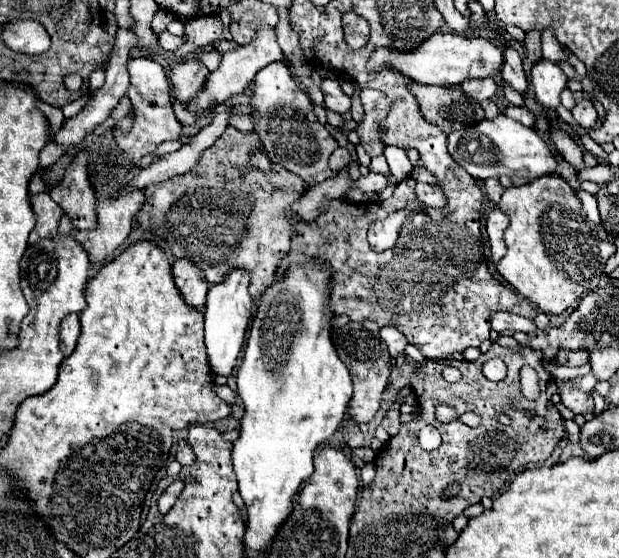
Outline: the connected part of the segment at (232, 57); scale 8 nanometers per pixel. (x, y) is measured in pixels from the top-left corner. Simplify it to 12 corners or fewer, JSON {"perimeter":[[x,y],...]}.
{"perimeter":[[275,29],[223,53],[189,111],[243,93],[269,63],[283,61]]}

